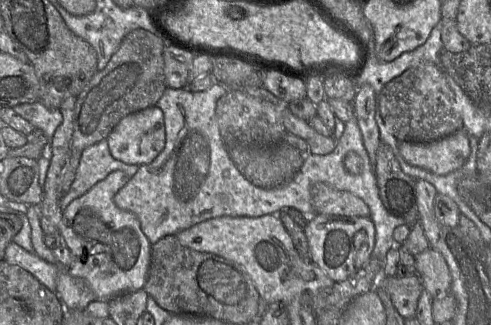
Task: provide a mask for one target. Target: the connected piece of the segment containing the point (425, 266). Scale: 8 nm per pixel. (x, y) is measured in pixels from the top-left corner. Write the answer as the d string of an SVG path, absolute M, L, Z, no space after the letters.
M430 247L415 258L417 274L432 298L442 298L451 293L451 274L447 262L438 251Z

